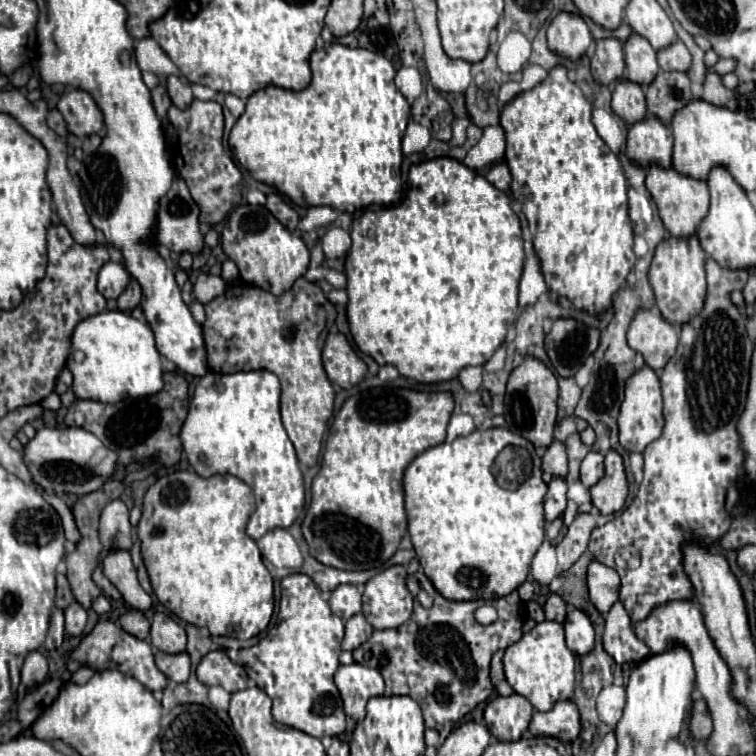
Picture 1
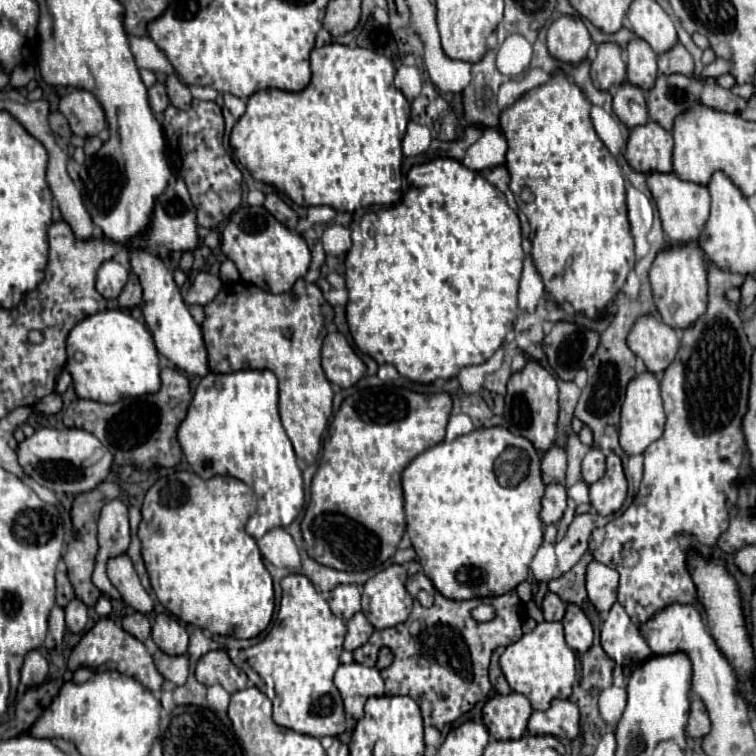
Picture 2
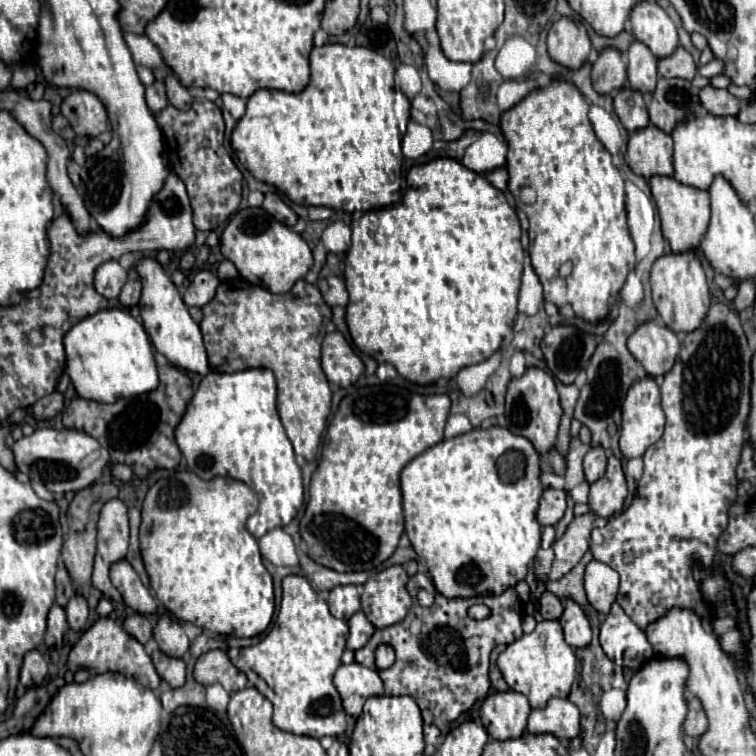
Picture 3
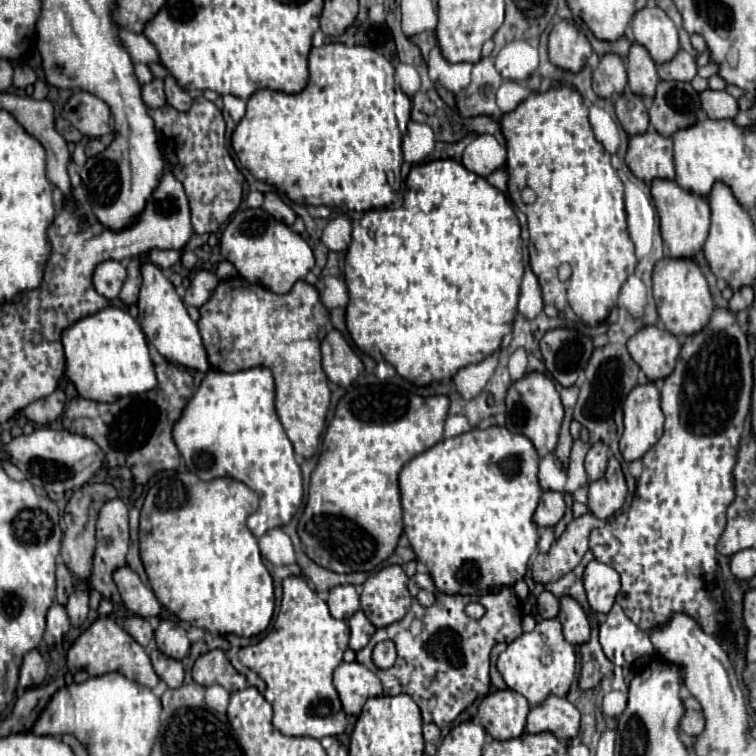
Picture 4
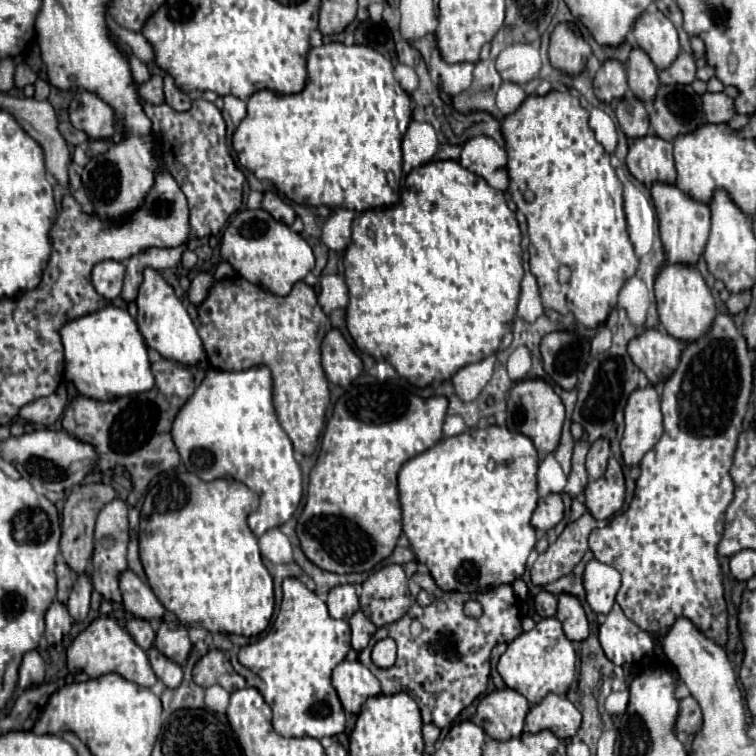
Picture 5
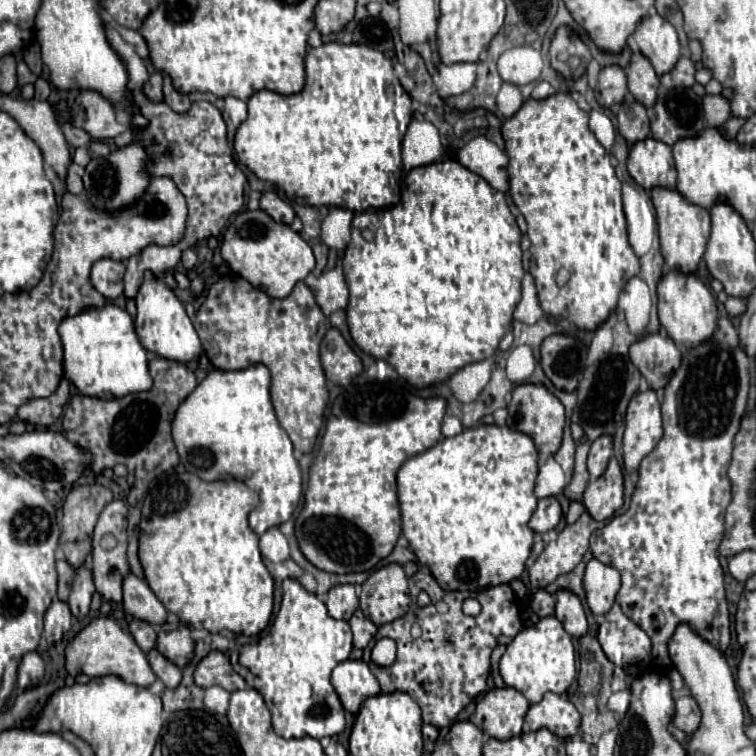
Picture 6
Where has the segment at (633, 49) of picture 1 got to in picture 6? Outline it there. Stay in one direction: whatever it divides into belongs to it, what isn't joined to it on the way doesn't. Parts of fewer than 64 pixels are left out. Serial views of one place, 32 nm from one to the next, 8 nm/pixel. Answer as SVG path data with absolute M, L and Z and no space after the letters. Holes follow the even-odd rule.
M632 54L632 62L626 68L628 90L642 106L654 106L658 98L660 80L652 68L652 64L642 54Z

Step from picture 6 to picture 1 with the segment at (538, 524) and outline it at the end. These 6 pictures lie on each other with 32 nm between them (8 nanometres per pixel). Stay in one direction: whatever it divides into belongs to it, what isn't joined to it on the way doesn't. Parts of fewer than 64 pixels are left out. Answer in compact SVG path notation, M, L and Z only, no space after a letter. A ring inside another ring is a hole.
M552 478L548 484L548 492L544 496L544 518L546 522L554 522L562 516L566 508L566 482L560 478Z

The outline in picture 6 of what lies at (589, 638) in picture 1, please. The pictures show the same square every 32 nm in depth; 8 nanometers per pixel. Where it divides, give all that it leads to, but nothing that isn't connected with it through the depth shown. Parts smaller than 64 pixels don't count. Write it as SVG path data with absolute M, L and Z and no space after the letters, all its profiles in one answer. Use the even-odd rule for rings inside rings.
M558 590L554 598L556 598L554 616L562 620L566 632L574 638L584 636L588 624L586 624L586 614L580 598L576 598L576 594L568 594L568 590Z

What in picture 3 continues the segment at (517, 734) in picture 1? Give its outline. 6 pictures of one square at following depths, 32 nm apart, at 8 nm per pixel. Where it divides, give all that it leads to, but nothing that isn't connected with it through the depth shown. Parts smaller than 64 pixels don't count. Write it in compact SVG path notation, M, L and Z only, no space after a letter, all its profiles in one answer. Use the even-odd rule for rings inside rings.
M494 692L480 706L480 722L492 738L510 740L524 734L530 710L524 694Z

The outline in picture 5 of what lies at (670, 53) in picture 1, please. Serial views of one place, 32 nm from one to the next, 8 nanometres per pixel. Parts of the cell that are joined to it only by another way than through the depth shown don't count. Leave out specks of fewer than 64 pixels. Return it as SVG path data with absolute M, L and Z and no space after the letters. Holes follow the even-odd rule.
M680 52L680 56L676 58L676 62L660 72L660 82L664 86L672 86L672 84L692 84L694 82L694 74L696 74L696 64L692 54Z

